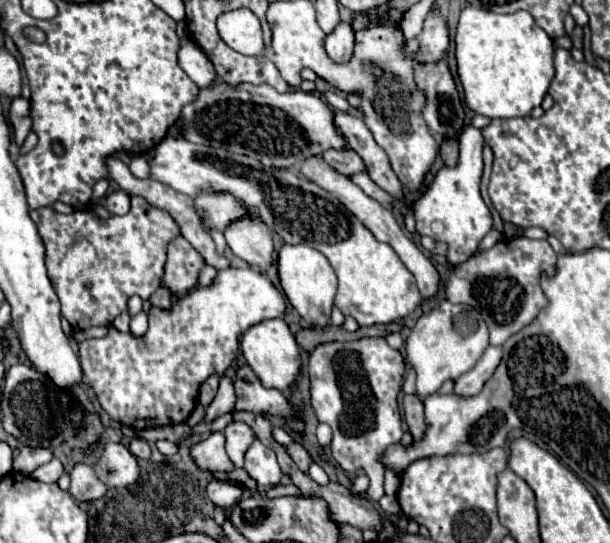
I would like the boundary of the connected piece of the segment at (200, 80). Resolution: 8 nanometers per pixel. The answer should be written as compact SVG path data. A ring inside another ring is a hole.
M183 36L179 40L179 50L177 50L177 62L183 68L183 72L199 86L205 88L209 86L215 78L217 72L213 70L213 64L209 62L209 58L205 58L205 54L201 52L199 46L193 46L193 42L189 42L187 36Z

